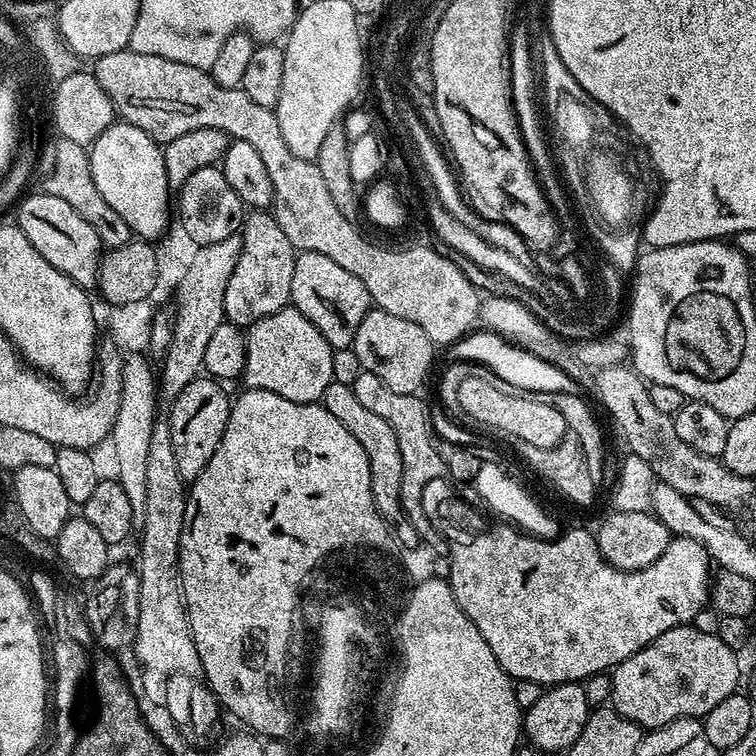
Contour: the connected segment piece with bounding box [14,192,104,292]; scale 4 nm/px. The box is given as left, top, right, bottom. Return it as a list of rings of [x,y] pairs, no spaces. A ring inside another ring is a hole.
[[[43,192],[25,195],[17,210],[15,223],[29,238],[31,245],[60,273],[66,274],[83,290],[91,291],[97,285],[96,275],[104,248],[94,228],[73,212],[62,198]]]

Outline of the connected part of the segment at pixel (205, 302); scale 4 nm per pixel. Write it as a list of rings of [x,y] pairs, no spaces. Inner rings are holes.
[[[239,235],[222,238],[222,242],[205,244],[197,250],[190,268],[183,275],[180,284],[174,288],[176,293],[176,314],[172,323],[172,337],[168,349],[163,353],[164,365],[158,370],[158,388],[174,398],[191,380],[201,375],[206,354],[206,342],[210,342],[210,334],[225,323],[223,294],[226,284],[234,270],[241,248]]]

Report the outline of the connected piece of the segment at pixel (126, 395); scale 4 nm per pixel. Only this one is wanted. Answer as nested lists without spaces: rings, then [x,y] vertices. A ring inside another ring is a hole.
[[[132,354],[124,360],[124,386],[120,395],[120,409],[116,421],[112,423],[111,443],[116,443],[122,451],[116,456],[115,479],[119,480],[122,490],[130,497],[133,521],[143,521],[146,510],[146,450],[150,446],[152,417],[152,388],[154,392],[154,374],[148,370],[145,357]]]

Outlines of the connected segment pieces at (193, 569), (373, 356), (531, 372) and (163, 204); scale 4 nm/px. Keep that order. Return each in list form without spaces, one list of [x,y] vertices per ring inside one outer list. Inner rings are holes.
[[[248,388],[237,400],[235,397],[231,401],[222,442],[218,442],[218,450],[214,450],[210,462],[206,462],[198,478],[191,481],[190,491],[186,496],[186,512],[188,517],[184,533],[180,535],[180,587],[184,593],[184,607],[188,614],[192,641],[198,650],[204,676],[219,700],[221,709],[227,715],[229,712],[234,719],[241,720],[245,729],[251,730],[260,738],[287,737],[288,708],[284,705],[282,681],[277,678],[276,672],[280,672],[280,663],[284,660],[284,640],[288,640],[288,623],[292,617],[296,584],[300,584],[304,572],[308,572],[313,560],[318,559],[318,554],[329,551],[336,543],[348,542],[354,537],[366,541],[381,535],[384,520],[372,503],[370,462],[366,458],[366,450],[362,450],[358,438],[354,438],[354,434],[350,434],[350,430],[346,430],[346,426],[342,426],[342,422],[338,422],[338,418],[334,418],[334,414],[330,414],[330,410],[326,410],[323,403],[299,404],[290,402],[290,398],[282,398],[270,390]]]
[[[373,306],[354,334],[351,350],[358,356],[361,369],[378,374],[378,378],[382,378],[390,390],[398,390],[398,394],[416,394],[421,391],[419,388],[432,368],[434,345],[422,326],[414,326],[414,322],[406,318],[398,318],[398,314],[390,314]]]
[[[479,331],[465,335],[451,345],[447,352],[449,361],[467,361],[473,365],[483,365],[485,369],[492,372],[497,381],[503,382],[512,390],[521,388],[522,390],[530,390],[534,394],[537,392],[577,394],[578,392],[578,386],[567,376],[568,372],[561,365],[545,360],[540,356],[535,356],[532,352],[519,348],[494,333]],[[527,372],[528,376],[524,376]],[[520,376],[524,377],[520,380]]]
[[[112,123],[90,146],[88,165],[94,186],[141,240],[159,241],[170,224],[170,189],[161,145],[138,126]]]

